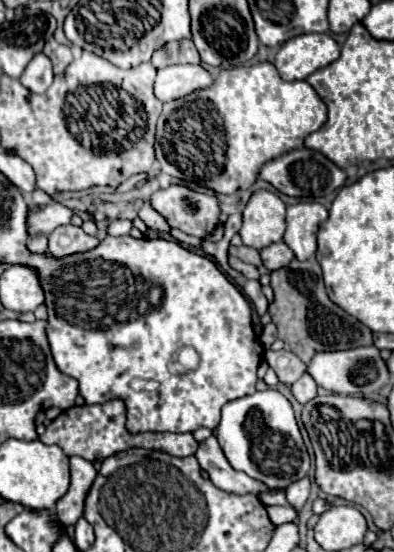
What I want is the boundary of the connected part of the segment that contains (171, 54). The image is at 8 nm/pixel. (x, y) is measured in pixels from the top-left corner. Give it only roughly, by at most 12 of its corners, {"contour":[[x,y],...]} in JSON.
{"contour":[[190,39],[166,43],[152,55],[152,65],[200,63]]}

